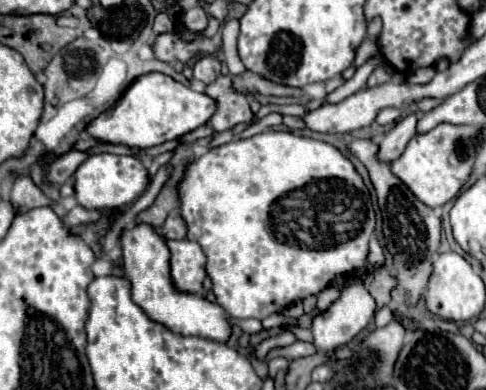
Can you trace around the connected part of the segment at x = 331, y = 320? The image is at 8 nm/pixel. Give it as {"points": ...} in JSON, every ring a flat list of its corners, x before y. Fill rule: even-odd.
{"points":[[351,284,351,286,343,288,341,296,325,312,319,312,313,318,311,332,315,338,315,342,313,342,315,348,317,350,333,350,333,348,347,344,349,340,353,340,359,332,363,332,367,328,373,312,375,312,375,300,363,284]]}

